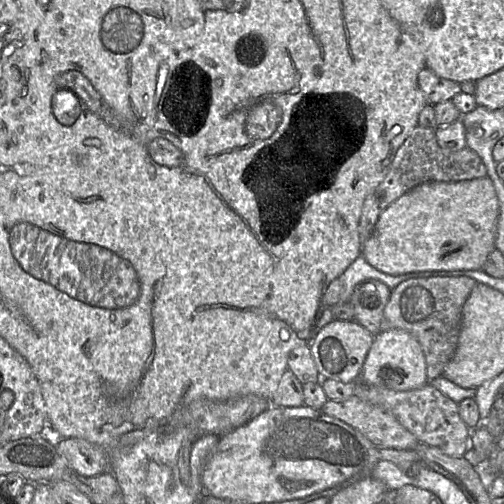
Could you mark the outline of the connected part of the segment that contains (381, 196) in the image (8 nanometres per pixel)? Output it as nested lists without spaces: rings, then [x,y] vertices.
[[[417,126],[397,150],[391,167],[383,179],[364,200],[359,223],[360,241],[364,244],[375,228],[381,213],[402,195],[425,182],[458,182],[482,178],[487,175],[486,166],[479,155],[468,147],[458,151],[442,148],[435,129]]]

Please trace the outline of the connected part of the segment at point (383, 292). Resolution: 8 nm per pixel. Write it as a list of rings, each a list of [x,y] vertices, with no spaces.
[[[367,279],[358,283],[349,300],[354,308],[354,320],[371,334],[380,333],[384,308],[390,294],[391,289],[379,280]]]

